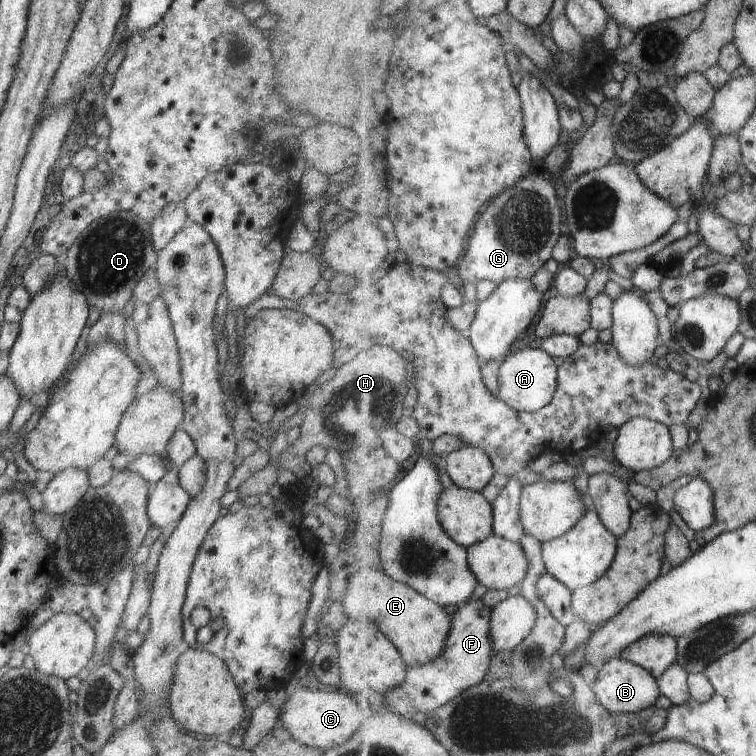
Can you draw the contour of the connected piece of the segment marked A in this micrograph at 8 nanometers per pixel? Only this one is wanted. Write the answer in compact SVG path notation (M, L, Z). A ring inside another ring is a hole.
M526 347L510 355L502 364L499 397L516 410L540 412L555 399L558 387L559 366L553 355L548 354L543 347Z

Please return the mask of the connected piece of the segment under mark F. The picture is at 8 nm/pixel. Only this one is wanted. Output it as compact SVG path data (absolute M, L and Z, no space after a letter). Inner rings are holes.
M483 599L468 601L461 605L454 616L454 630L450 634L444 654L428 664L414 666L410 678L394 694L390 694L390 704L396 712L410 716L410 712L436 712L456 700L468 688L482 684L493 665L496 655L493 643L493 612Z

